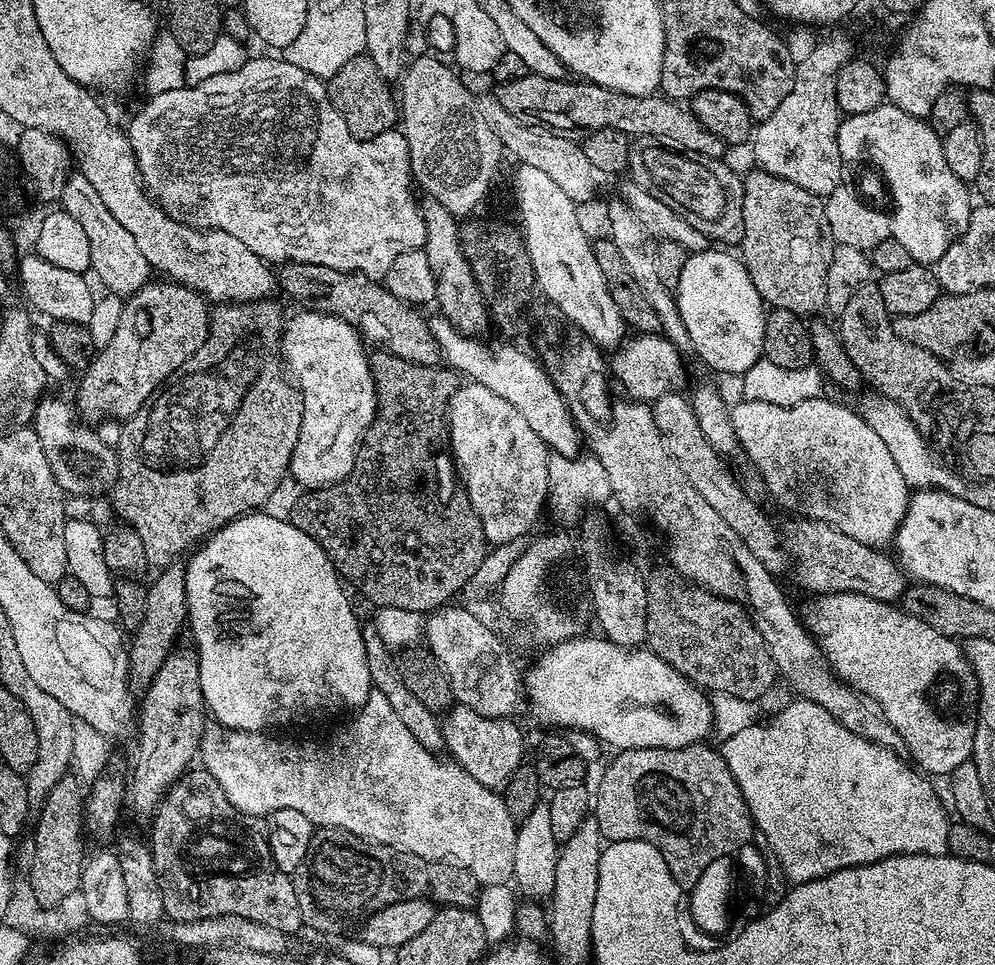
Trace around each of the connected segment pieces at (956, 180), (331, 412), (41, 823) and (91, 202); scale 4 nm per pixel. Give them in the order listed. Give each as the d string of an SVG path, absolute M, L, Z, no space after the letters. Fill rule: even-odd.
M885 102L874 110L866 110L866 114L844 116L838 146L845 162L869 160L880 168L892 195L891 239L902 242L913 262L936 265L938 258L966 230L974 207L974 200L968 197L969 185L946 166L941 133L935 132L927 119L906 114L898 106Z
M297 311L297 316L287 321L280 335L280 354L289 369L300 372L298 387L304 400L302 426L292 455L291 479L301 484L301 489L315 490L339 485L347 481L356 466L356 451L365 432L371 429L378 411L376 383L372 377L372 365L365 341L345 320L321 312Z
M75 774L63 776L58 782L58 786L54 786L54 790L50 790L47 800L39 809L40 817L38 817L39 812L35 817L34 837L37 849L27 875L30 878L35 898L44 908L54 908L70 894L80 890L80 879L86 859L84 840L80 837L86 832L85 799L86 788L80 777Z
M69 175L64 181L64 187L59 189L59 196L62 211L70 214L70 218L74 218L74 222L86 230L86 238L90 241L91 271L96 272L97 278L108 287L105 289L111 295L127 298L149 283L154 269L148 265L146 258L142 258L142 250L138 250L134 237L119 224L114 214L110 214L110 209L102 203L98 190L94 190L94 186L90 186L84 176Z

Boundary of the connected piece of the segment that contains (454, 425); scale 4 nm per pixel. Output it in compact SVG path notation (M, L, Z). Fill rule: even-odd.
M464 382L457 387L448 403L446 443L456 465L463 495L464 492L468 495L465 496L467 503L478 514L489 545L512 544L519 536L527 537L527 532L535 526L536 519L542 516L542 509L545 507L550 453L542 438L534 434L526 418L522 418L522 414L518 414L518 410L514 410L514 406L506 402L506 398L498 398L494 390L486 390L486 386L481 384Z

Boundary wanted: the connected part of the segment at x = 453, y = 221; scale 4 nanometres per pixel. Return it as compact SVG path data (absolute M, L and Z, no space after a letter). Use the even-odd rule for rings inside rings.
M428 202L423 205L424 225L426 226L426 242L423 252L430 262L430 270L434 273L434 286L436 298L434 301L439 315L446 317L465 336L479 337L479 332L490 328L490 313L488 305L484 303L484 296L478 290L474 282L474 276L470 270L470 264L466 262L466 256L462 254L460 245L460 224L457 217L450 215L440 204Z

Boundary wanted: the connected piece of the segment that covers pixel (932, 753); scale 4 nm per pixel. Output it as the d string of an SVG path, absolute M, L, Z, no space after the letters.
M826 592L817 595L809 602L802 616L808 632L828 660L832 673L855 692L874 698L874 702L882 706L882 714L890 726L898 730L902 742L906 742L907 755L921 773L932 778L944 778L962 766L962 762L972 759L978 689L976 675L968 665L963 647L957 641L951 636L943 636L934 630L934 626L926 626L926 622L914 618L895 603L866 598L866 594Z

